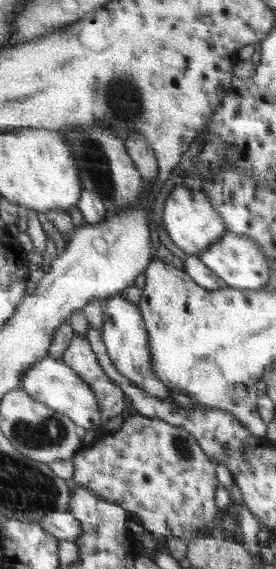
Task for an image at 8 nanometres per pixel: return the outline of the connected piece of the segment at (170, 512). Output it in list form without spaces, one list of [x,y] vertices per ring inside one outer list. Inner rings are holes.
[[[125,415],[122,427],[115,433],[102,434],[91,445],[84,446],[71,458],[74,464],[73,482],[70,484],[70,495],[74,487],[90,488],[104,500],[123,505],[140,520],[140,524],[150,532],[161,549],[166,548],[166,541],[171,537],[193,540],[198,530],[206,524],[212,524],[216,518],[215,492],[218,486],[216,466],[206,456],[206,452],[195,440],[192,433],[181,426],[168,421],[144,415]]]

